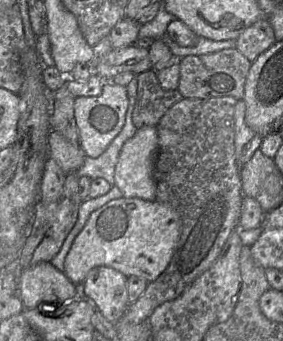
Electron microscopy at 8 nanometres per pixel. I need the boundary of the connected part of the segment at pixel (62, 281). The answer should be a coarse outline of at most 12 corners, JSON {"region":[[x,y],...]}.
{"region":[[50,262],[19,270],[25,309],[78,299],[77,287]]}

